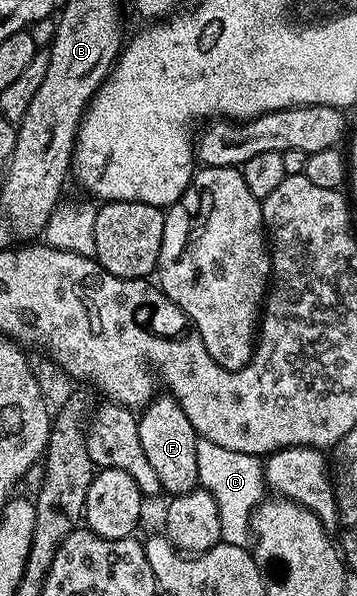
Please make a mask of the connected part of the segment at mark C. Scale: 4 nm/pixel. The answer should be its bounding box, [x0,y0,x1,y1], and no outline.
[197,438,265,548]

